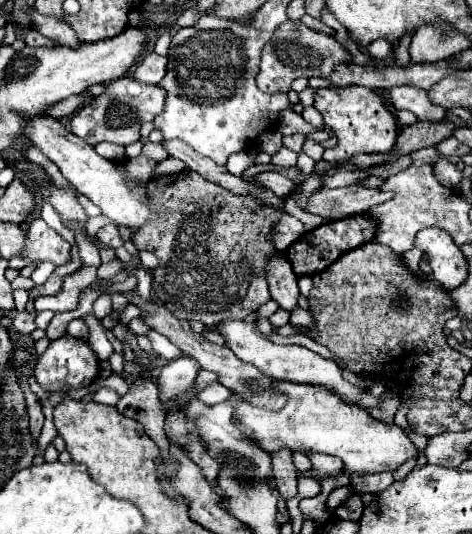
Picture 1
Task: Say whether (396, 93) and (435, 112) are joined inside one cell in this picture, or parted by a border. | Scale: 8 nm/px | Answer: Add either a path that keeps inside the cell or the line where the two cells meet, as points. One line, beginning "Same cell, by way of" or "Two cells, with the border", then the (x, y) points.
Same cell, by way of (403, 101)

